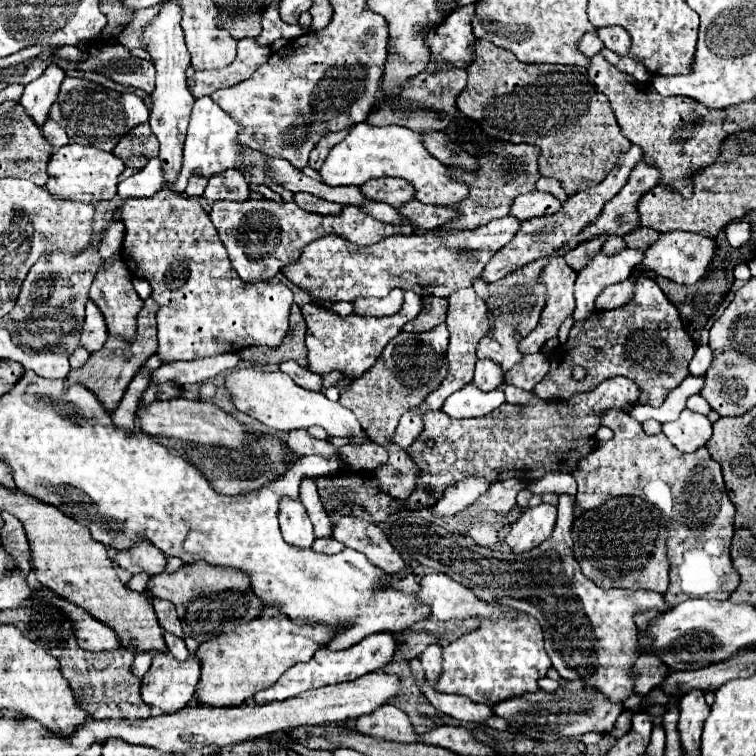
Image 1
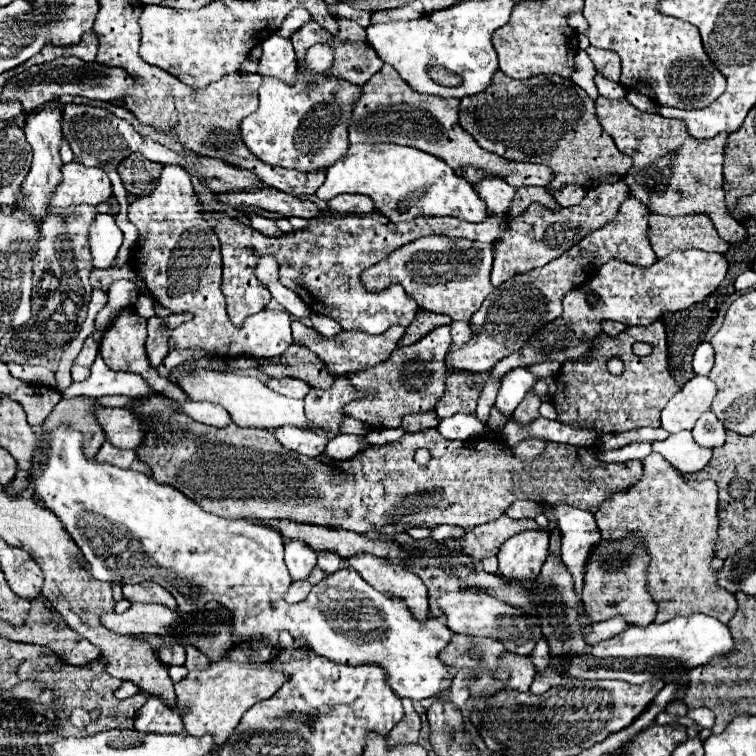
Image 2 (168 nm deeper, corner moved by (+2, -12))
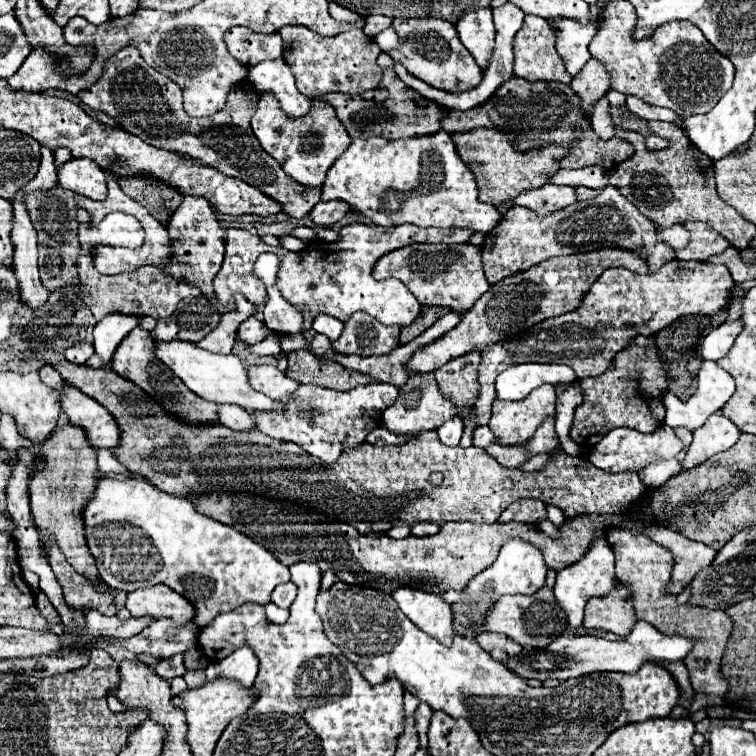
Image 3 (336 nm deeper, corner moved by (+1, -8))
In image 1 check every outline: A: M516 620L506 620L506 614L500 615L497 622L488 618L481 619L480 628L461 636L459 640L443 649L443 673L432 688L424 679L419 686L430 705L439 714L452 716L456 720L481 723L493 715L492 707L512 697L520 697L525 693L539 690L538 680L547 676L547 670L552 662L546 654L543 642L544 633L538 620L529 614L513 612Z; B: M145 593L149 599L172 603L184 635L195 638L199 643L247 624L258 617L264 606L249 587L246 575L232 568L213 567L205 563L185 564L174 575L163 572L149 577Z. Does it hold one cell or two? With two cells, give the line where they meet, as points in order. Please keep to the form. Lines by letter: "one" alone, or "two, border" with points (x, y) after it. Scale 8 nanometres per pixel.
A: two, border (434, 690), (466, 695), (476, 702), (486, 703), (490, 706)
B: one

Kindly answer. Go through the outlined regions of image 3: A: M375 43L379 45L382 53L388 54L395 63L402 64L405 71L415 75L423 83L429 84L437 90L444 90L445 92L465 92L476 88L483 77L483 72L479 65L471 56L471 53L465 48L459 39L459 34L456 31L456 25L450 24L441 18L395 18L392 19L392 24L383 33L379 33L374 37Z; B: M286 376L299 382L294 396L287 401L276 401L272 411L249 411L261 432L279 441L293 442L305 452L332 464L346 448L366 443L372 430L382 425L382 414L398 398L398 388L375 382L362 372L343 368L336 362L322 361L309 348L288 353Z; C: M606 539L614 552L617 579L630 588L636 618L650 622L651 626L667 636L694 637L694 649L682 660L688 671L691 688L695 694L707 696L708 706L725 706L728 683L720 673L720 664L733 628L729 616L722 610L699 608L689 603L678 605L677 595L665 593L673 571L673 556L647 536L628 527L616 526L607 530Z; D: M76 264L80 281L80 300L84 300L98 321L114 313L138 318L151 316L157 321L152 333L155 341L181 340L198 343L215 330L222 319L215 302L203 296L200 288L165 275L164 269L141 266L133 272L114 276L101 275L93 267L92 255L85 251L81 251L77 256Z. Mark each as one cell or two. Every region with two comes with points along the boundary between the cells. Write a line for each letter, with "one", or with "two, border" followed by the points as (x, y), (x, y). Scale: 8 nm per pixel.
A: two, border (390, 26), (396, 33), (398, 42), (395, 47), (386, 53)
B: two, border (374, 382), (357, 385), (347, 391), (339, 391), (311, 383), (299, 385)
C: one
D: two, border (201, 295), (187, 296), (169, 315), (156, 320)

